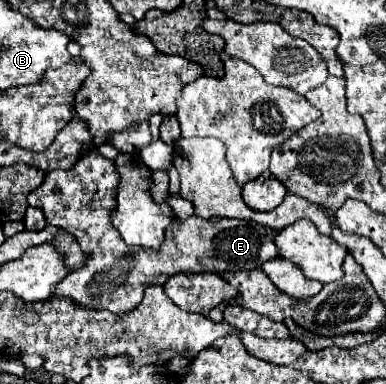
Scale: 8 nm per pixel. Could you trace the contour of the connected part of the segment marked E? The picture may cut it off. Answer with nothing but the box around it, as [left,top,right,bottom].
[28,148,280,314]

